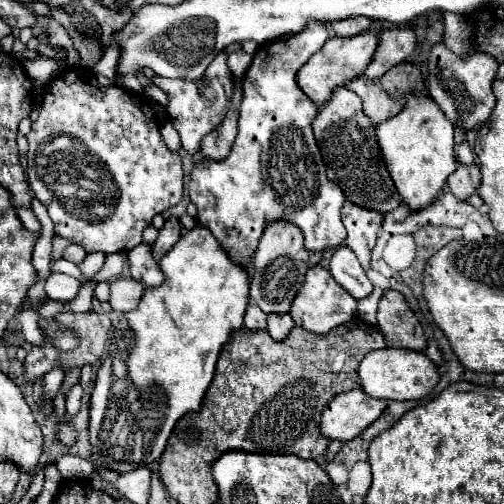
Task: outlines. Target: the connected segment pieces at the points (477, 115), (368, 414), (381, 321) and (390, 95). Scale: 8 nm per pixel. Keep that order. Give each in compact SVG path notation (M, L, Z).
M439 43L431 49L429 57L429 77L427 77L429 95L437 101L437 105L443 109L443 113L451 119L455 127L461 127L463 131L481 127L491 115L491 109L495 107L495 95L491 91L491 83L497 75L497 67L499 63L495 61L495 57L487 53L475 51L465 59L459 59L443 43Z
M363 389L339 393L331 403L325 405L319 431L327 439L337 439L341 443L351 441L363 429L367 429L385 407L387 401L371 399L363 393Z
M385 291L379 301L377 327L385 337L387 347L399 347L409 351L425 349L425 335L417 317L409 309L407 301L399 291Z
M399 63L375 81L357 77L347 83L347 87L361 97L365 115L377 123L399 113L405 103L403 95L407 95L409 91L427 91L421 71L411 63Z

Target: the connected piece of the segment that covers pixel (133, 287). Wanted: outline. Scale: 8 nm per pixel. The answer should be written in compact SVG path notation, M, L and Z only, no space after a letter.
M131 277L127 279L117 279L111 283L111 299L109 305L113 307L113 311L119 313L129 313L137 307L139 299L143 295L143 285L133 281Z

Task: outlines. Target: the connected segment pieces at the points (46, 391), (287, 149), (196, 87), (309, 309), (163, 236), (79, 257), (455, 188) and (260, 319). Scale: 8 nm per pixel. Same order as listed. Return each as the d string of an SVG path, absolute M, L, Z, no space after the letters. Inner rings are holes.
M55 369L55 371L51 371L51 373L47 373L43 377L43 399L45 401L53 401L55 399L55 395L57 395L57 391L61 387L63 377L65 377L63 369Z
M311 21L311 25L307 25L307 29L295 37L281 37L279 41L263 43L253 55L253 63L243 77L245 95L239 111L239 133L231 153L223 161L203 159L191 173L189 197L197 205L197 221L211 229L223 249L243 265L251 265L251 255L259 245L267 221L271 219L285 219L295 223L303 231L305 247L309 251L335 249L345 241L347 233L341 223L341 209L347 199L343 191L327 179L325 163L311 131L311 121L315 119L319 107L295 83L299 67L307 63L307 59L327 41L327 37L327 25Z
M221 51L213 63L207 67L203 81L181 81L181 79L167 79L167 77L159 77L155 75L151 79L169 99L165 113L169 117L169 121L173 123L173 127L177 129L179 137L181 137L181 145L187 153L195 155L199 151L199 143L201 139L211 133L227 115L227 109L231 107L231 99L227 97L227 93L233 89L233 73L227 67L227 53Z
M309 267L305 273L305 281L299 289L299 293L295 295L295 301L291 303L291 311L289 315L293 317L295 325L311 331L311 333L329 333L331 329L335 329L341 323L347 323L349 319L353 319L357 315L357 301L335 283L335 279L331 277L331 273L323 267Z
M171 217L171 219L165 221L165 225L159 229L157 241L151 245L151 249L153 249L153 259L159 261L159 259L163 257L163 253L165 253L167 249L171 249L171 247L179 241L179 237L181 237L181 223L179 223L179 219Z
M69 245L69 247L63 251L63 257L69 259L69 261L73 261L73 263L77 263L77 265L83 261L85 255L87 255L87 251L83 251L79 245Z
M457 163L455 173L451 173L447 179L451 193L457 195L461 201L465 201L469 195L473 195L479 183L481 183L481 169L475 163L473 165Z
M251 303L251 305L247 307L245 327L247 327L247 329L253 329L253 331L267 327L267 323L265 323L265 313L263 313L255 303Z

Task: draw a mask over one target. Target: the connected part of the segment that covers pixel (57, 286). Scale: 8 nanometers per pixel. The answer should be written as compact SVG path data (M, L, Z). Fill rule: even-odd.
M51 273L45 283L47 297L53 301L59 301L59 303L71 303L77 297L79 287L81 285L77 279L63 275L63 273Z

